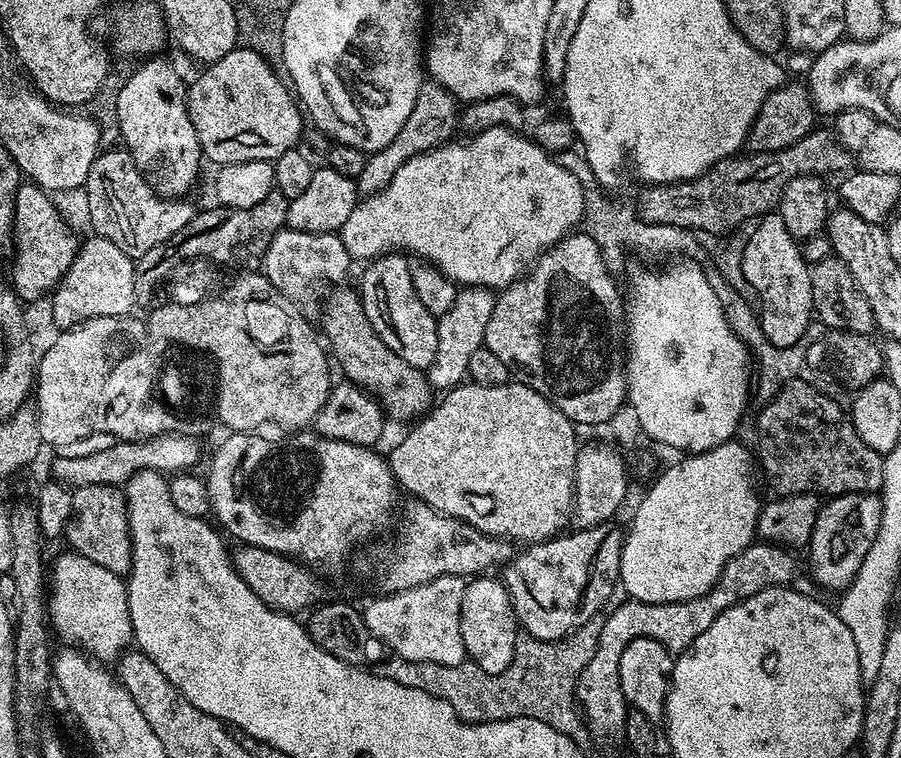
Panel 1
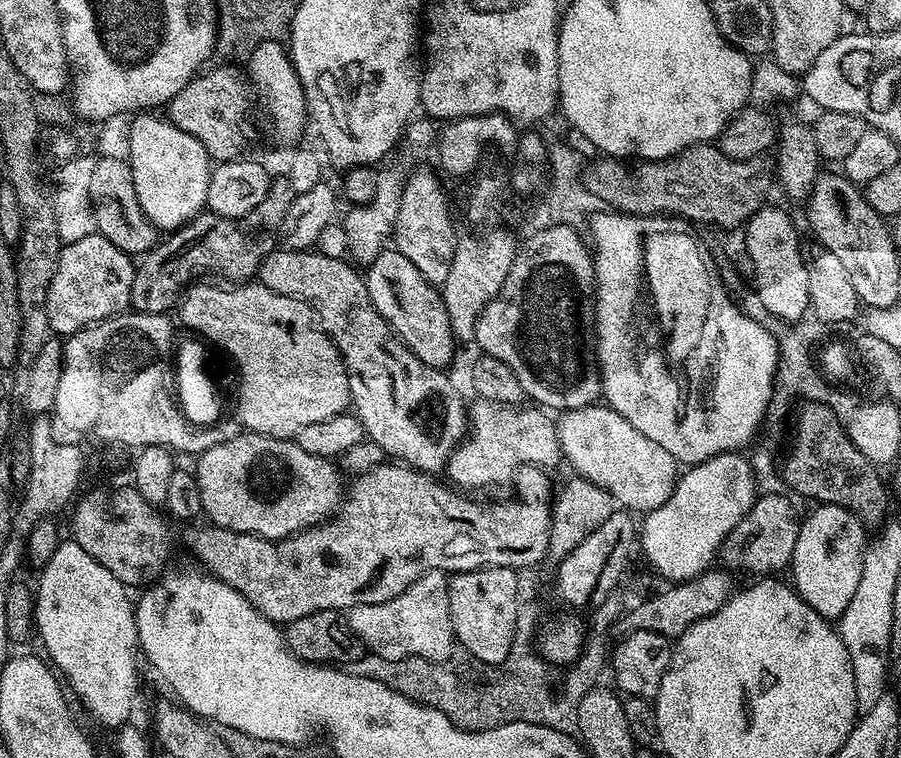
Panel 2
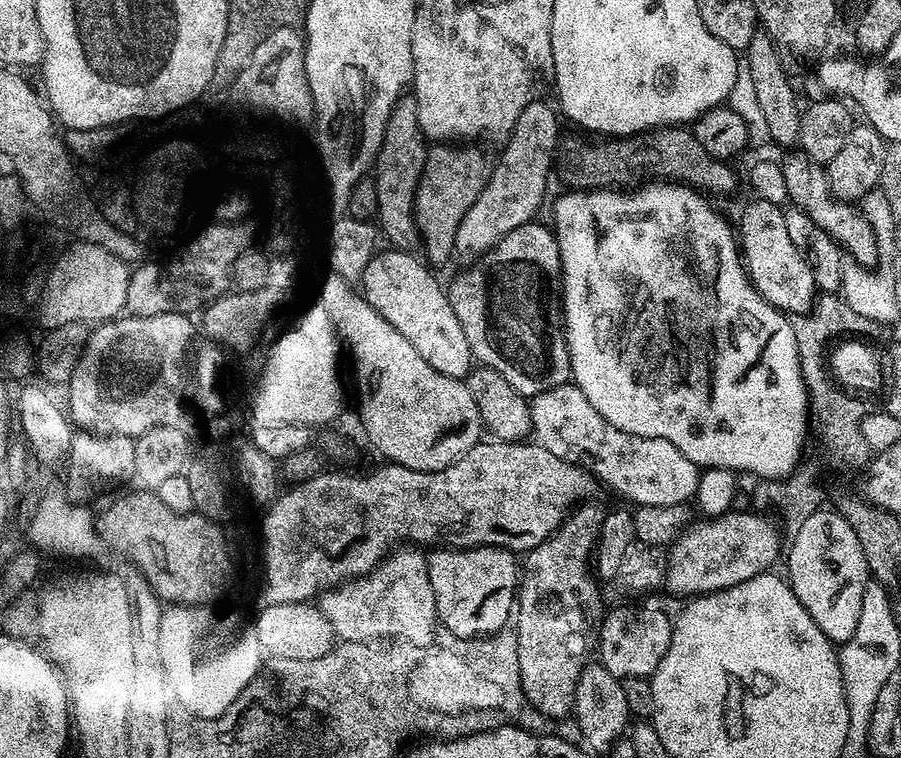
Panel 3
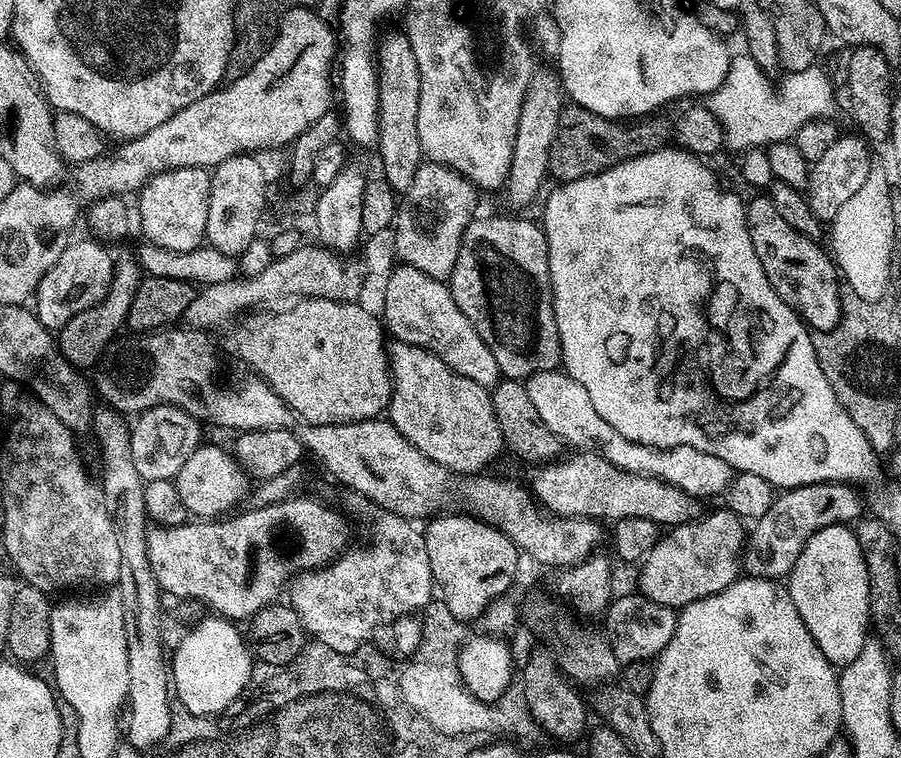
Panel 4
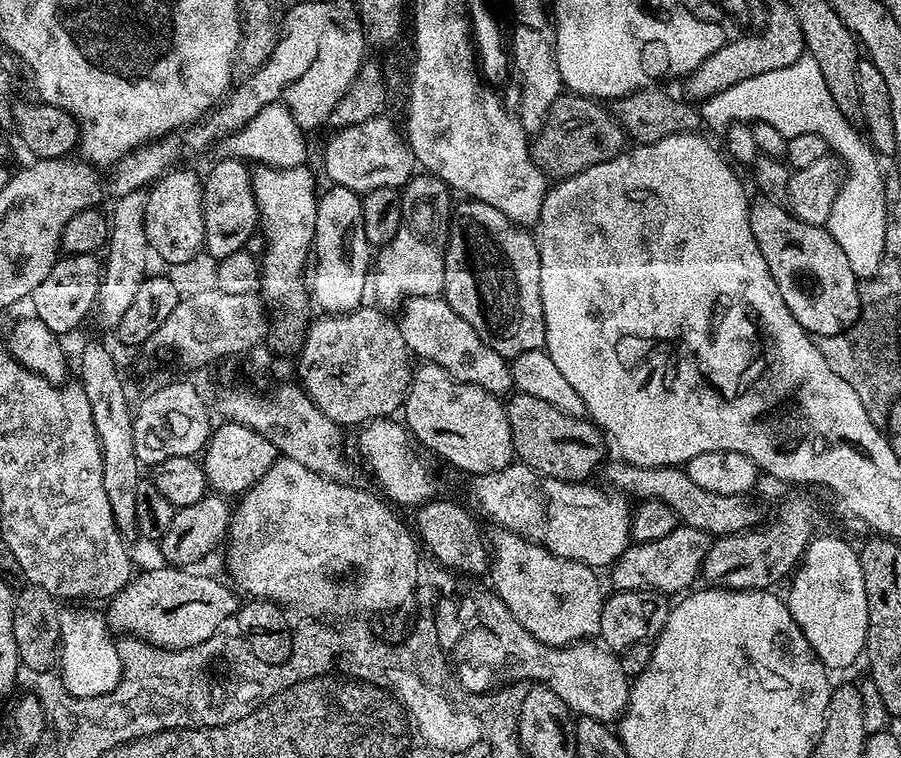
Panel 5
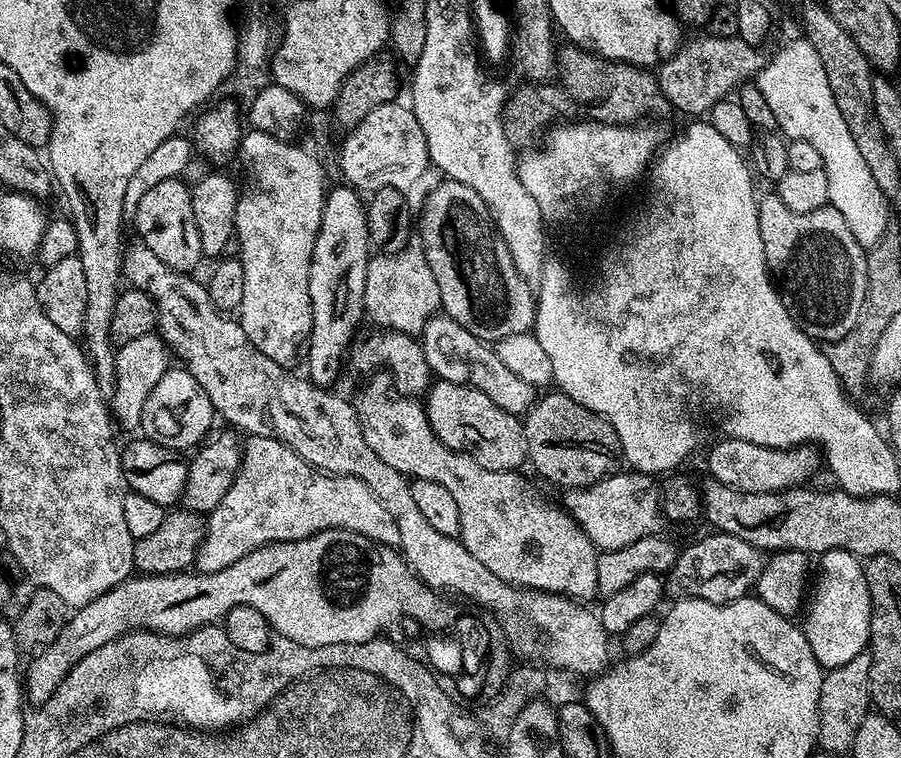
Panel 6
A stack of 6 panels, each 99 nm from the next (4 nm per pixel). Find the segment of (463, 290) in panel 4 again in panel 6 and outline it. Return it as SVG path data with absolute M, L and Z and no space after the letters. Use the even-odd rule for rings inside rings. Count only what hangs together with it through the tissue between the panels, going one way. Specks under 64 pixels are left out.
M447 178L441 181L424 200L418 240L430 266L430 274L434 274L434 282L438 282L443 315L485 342L499 342L514 334L532 332L536 323L537 297L533 287L518 274L514 260L510 258L510 250L492 223L487 206L478 194L474 194L474 190L470 190L470 186L462 186L462 182Z

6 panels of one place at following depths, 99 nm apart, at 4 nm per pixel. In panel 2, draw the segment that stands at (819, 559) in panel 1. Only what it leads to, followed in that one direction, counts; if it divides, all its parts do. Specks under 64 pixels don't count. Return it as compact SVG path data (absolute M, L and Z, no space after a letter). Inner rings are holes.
M820 504L800 521L798 542L794 542L794 554L790 565L791 583L799 596L829 622L839 621L850 606L854 590L858 590L858 578L862 578L862 562L866 551L866 529L850 509L837 504Z

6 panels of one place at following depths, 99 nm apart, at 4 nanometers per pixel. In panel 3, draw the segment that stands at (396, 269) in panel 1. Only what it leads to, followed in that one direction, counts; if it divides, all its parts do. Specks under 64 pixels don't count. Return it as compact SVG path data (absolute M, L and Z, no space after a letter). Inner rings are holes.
M385 251L366 277L370 306L374 306L374 310L378 310L378 314L382 314L382 318L398 330L398 334L405 336L410 346L414 346L414 350L430 362L430 366L450 378L464 380L473 371L474 353L452 305L451 295L440 289L439 282L432 277L433 269L427 263L424 265L418 257L411 256L408 253L411 251L392 251L396 252Z

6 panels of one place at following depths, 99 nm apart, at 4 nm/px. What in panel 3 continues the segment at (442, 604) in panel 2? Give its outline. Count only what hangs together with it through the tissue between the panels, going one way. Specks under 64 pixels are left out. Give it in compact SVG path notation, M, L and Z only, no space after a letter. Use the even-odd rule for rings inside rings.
M420 550L400 552L397 556L391 555L382 564L378 571L369 574L339 590L333 590L323 597L322 607L330 618L337 637L350 644L378 644L380 640L398 638L408 642L411 647L431 647L434 640L432 635L438 632L436 615L436 599L434 586L430 584L428 562L425 553Z

